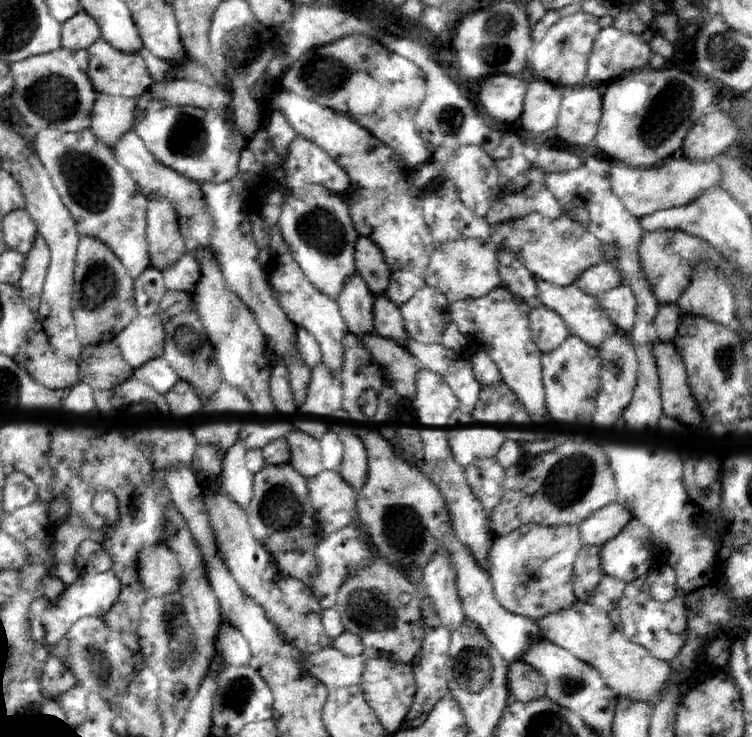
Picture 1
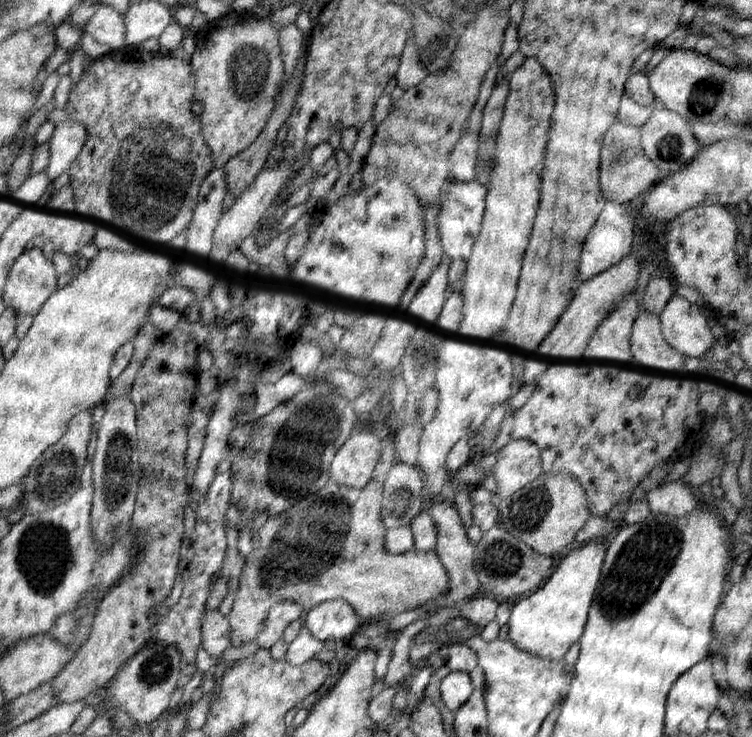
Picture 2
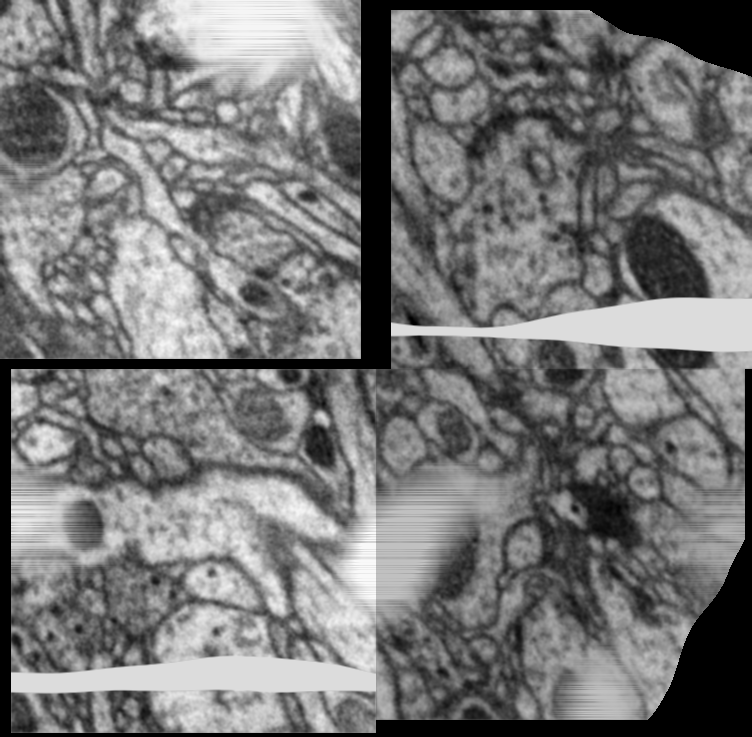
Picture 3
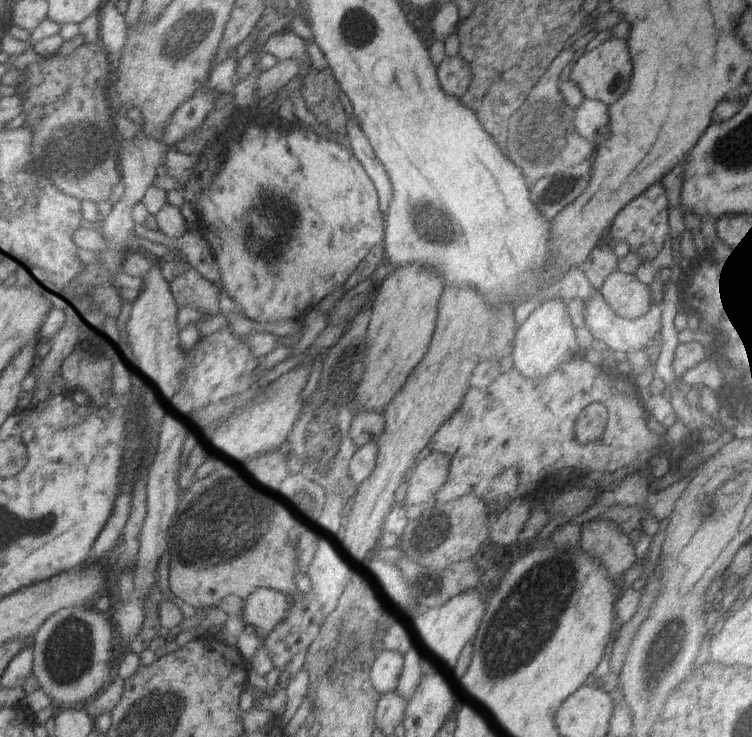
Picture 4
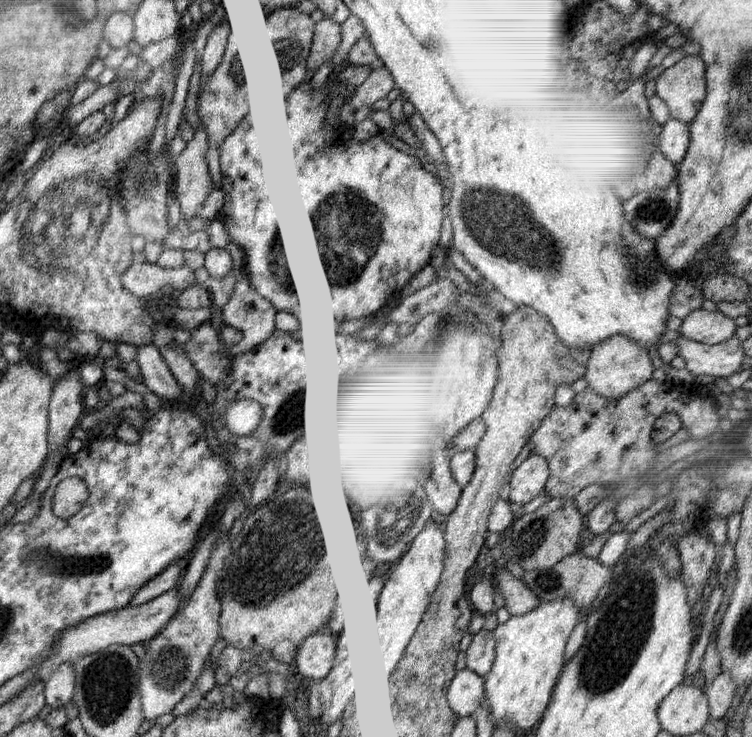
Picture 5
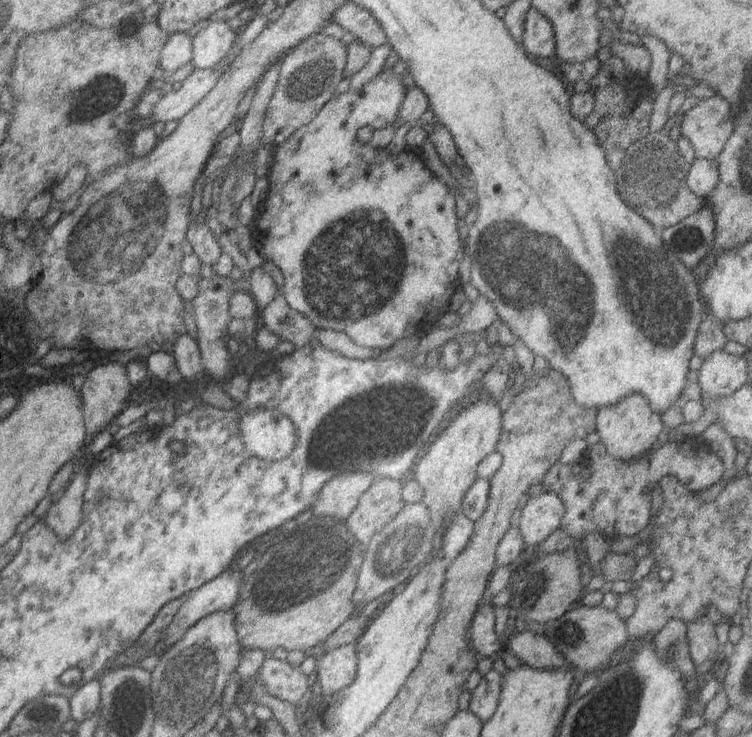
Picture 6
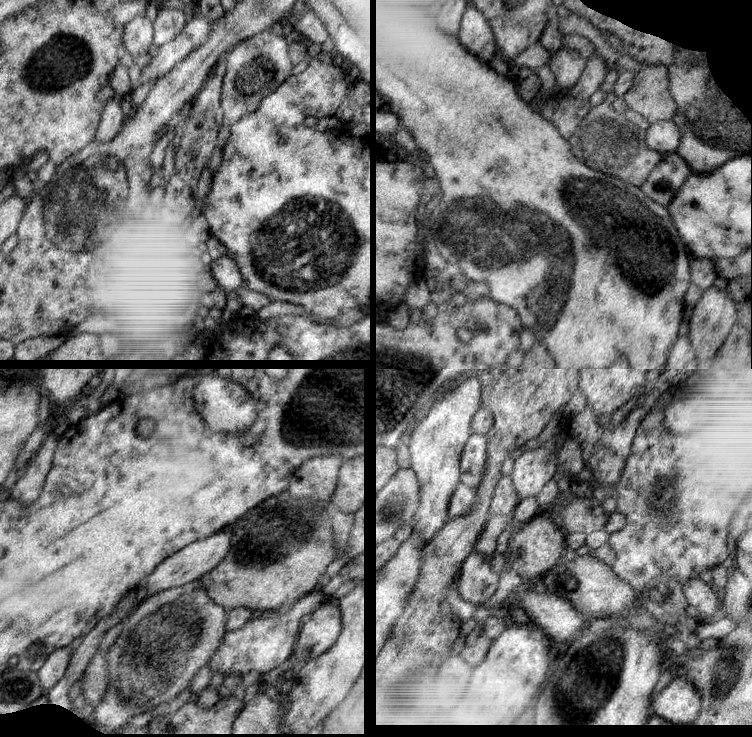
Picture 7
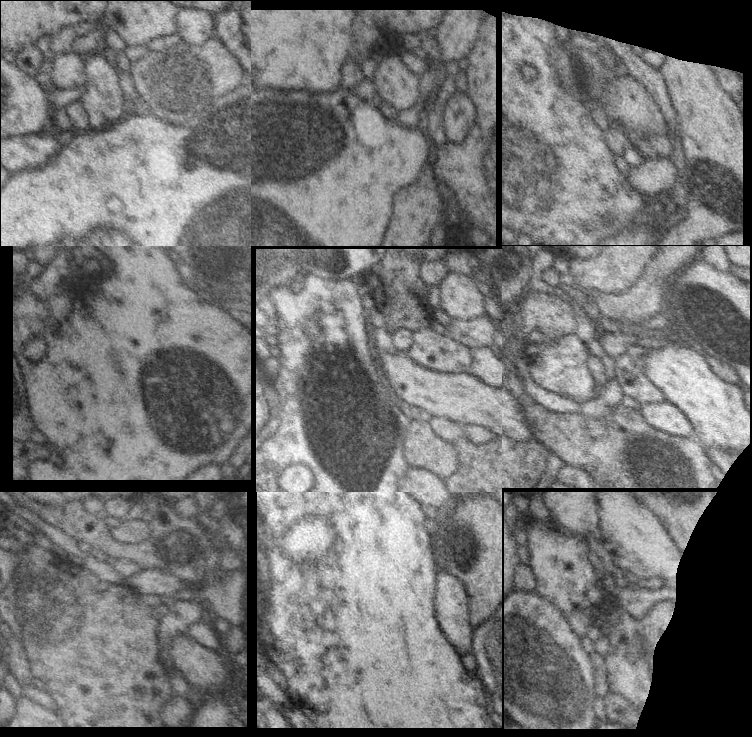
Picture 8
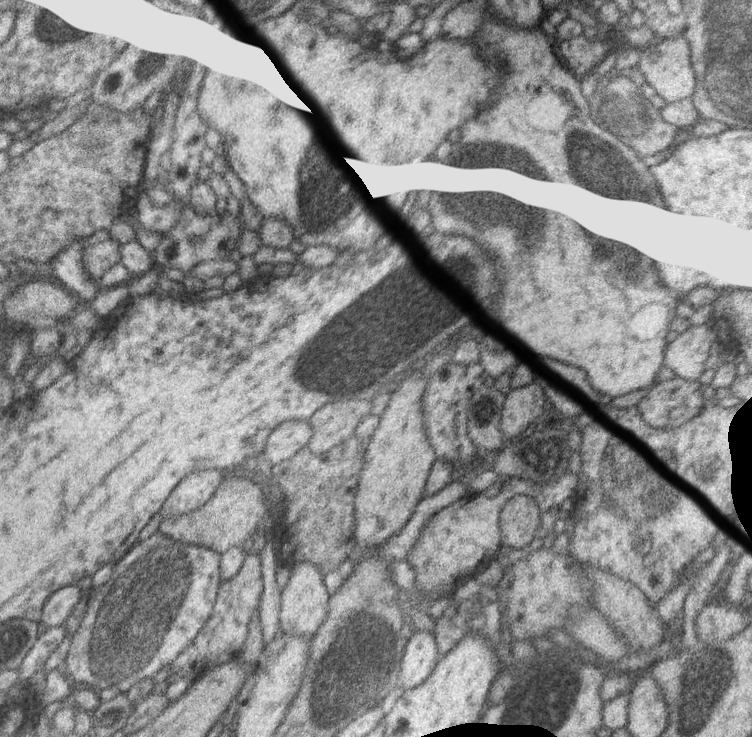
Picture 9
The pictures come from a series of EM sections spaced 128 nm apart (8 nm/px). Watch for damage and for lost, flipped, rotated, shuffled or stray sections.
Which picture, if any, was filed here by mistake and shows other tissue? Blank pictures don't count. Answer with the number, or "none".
1

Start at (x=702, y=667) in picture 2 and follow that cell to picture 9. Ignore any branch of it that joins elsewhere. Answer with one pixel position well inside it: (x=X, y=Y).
(x=649, y=712)

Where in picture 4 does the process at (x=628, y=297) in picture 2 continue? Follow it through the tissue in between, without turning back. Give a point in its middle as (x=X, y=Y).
(x=546, y=338)

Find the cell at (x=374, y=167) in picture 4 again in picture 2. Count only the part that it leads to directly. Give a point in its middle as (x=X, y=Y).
(x=460, y=215)

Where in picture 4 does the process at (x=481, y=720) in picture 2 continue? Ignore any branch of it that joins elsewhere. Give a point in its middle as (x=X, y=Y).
(x=390, y=712)

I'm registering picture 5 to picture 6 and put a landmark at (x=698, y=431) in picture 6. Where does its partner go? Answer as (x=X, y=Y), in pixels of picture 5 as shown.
(x=687, y=379)

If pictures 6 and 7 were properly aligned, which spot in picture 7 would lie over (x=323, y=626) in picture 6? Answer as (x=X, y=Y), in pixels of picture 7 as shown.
(x=308, y=586)

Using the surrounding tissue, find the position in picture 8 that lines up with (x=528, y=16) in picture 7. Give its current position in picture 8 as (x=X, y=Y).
(x=10, y=97)

